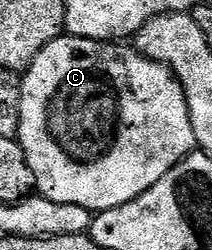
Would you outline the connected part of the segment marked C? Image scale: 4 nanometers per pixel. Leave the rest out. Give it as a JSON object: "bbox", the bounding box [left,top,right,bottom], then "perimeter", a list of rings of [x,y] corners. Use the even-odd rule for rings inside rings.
{"bbox":[16,33,195,213],"perimeter":[[[63,33],[48,45],[44,45],[44,49],[40,49],[40,53],[30,62],[30,66],[25,68],[22,75],[22,96],[20,97],[20,125],[16,138],[18,144],[22,146],[22,152],[26,154],[26,160],[34,174],[37,190],[46,198],[64,204],[80,205],[91,213],[116,209],[116,205],[124,205],[140,197],[140,193],[152,189],[152,185],[156,185],[156,181],[160,181],[164,173],[168,173],[181,159],[186,158],[195,150],[192,117],[188,113],[188,101],[182,88],[182,82],[165,64],[149,59],[147,55],[142,54],[133,46],[130,46],[131,48],[126,46],[130,45],[122,41],[85,39]]]}

